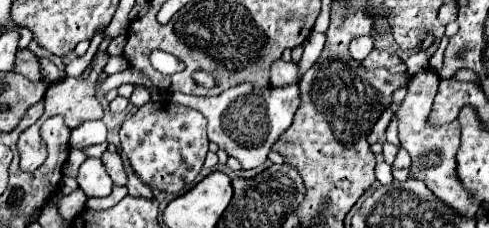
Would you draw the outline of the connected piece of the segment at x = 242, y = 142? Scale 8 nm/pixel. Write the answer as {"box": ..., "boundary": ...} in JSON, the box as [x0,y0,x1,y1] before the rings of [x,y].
{"box":[170,83,300,169],"boundary":[[[240,83],[226,89],[218,97],[170,93],[170,101],[200,111],[208,119],[208,139],[224,149],[230,157],[238,159],[244,169],[254,169],[266,161],[272,145],[292,125],[292,117],[300,105],[300,91],[298,85],[254,87],[252,83]]]}

